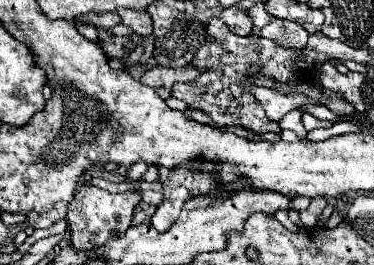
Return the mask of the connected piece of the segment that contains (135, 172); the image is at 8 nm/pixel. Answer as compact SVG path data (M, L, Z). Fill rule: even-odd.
M138 160L136 164L133 164L128 170L126 182L138 181L147 171L147 168L148 164L144 160Z

